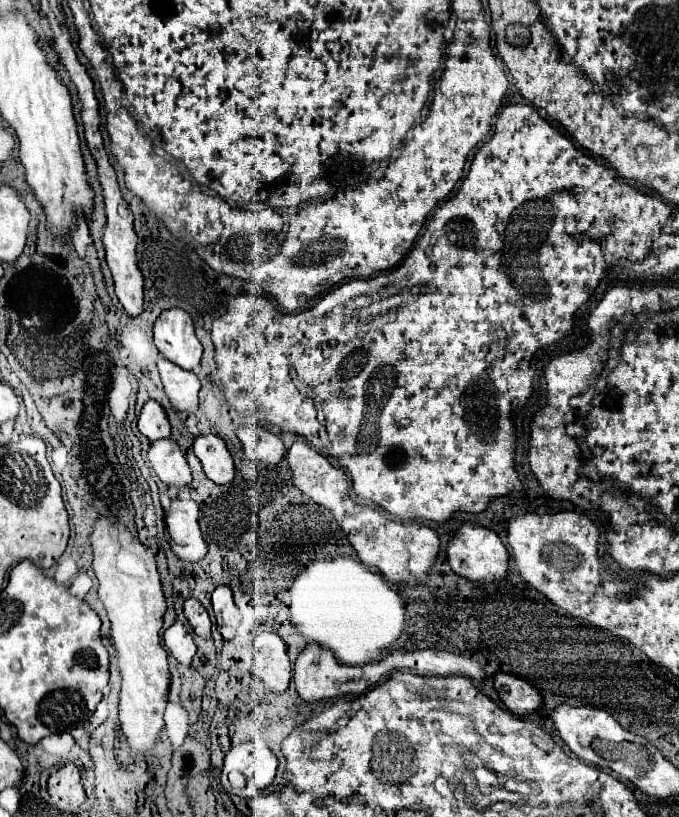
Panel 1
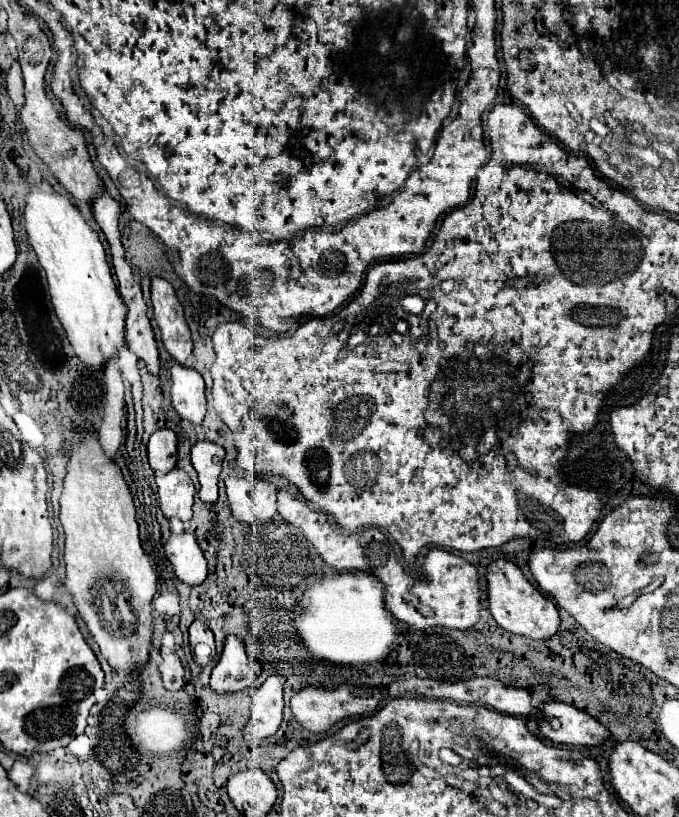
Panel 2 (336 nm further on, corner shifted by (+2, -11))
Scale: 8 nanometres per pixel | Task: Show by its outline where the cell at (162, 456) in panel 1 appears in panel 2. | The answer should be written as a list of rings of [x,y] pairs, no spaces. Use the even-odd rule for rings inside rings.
[[[174,468],[168,474],[158,474],[156,484],[158,484],[158,496],[164,516],[166,518],[178,516],[180,520],[190,520],[192,496],[194,496],[194,484],[190,476],[184,470]]]

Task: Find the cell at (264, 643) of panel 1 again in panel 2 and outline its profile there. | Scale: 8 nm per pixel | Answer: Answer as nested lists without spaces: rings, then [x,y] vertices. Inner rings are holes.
[[[270,676],[252,694],[250,720],[242,730],[244,740],[262,740],[276,734],[282,722],[282,708],[282,684],[276,676]]]

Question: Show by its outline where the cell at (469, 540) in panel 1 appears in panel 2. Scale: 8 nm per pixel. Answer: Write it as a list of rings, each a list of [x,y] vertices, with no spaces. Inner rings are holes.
[[[494,560],[486,572],[488,578],[488,608],[494,620],[508,632],[528,636],[534,640],[552,638],[560,628],[560,614],[558,608],[548,600],[538,588],[534,588],[518,566],[510,560]]]

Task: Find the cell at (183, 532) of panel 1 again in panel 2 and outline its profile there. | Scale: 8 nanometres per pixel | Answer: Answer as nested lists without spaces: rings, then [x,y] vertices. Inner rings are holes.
[[[192,532],[172,534],[170,540],[164,544],[164,554],[172,564],[178,580],[182,580],[188,586],[196,586],[204,582],[208,574],[206,558]]]

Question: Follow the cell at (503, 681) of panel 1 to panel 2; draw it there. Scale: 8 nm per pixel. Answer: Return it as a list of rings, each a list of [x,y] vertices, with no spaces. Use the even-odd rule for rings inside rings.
[[[546,702],[540,706],[544,718],[540,720],[540,734],[556,744],[572,746],[604,746],[612,734],[596,718],[570,704]]]

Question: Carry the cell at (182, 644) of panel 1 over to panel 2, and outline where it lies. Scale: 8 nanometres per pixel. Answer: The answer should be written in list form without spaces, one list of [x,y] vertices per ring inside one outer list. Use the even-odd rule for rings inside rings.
[[[162,648],[162,664],[160,664],[160,676],[166,690],[180,690],[184,686],[184,668],[180,658],[170,650]]]

